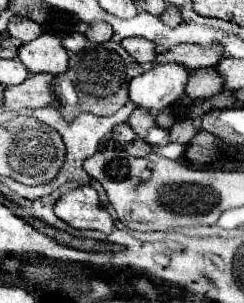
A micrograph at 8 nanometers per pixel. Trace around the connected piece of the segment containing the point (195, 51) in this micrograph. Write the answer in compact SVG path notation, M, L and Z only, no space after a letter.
M179 44L179 46L159 54L155 58L155 64L159 64L159 62L177 62L177 64L183 64L191 70L197 70L197 68L215 66L215 62L219 62L221 56L223 56L223 46L221 44L213 44L213 46Z

